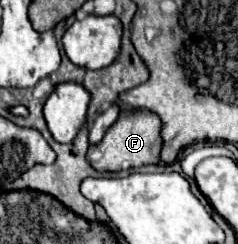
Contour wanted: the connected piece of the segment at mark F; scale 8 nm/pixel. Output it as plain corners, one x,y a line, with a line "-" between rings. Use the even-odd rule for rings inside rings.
122,111
118,121
106,131
100,145
90,145
86,159
96,171
102,171
102,173
160,163
160,147
162,147
160,127
162,127
162,123
160,123
158,115
154,115
150,111
132,111
132,113

